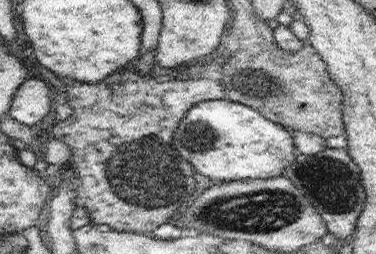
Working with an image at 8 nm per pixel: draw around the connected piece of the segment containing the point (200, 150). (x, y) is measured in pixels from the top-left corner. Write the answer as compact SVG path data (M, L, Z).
M229 100L196 102L174 130L172 145L196 172L220 183L272 178L284 173L296 158L291 131L248 105Z

